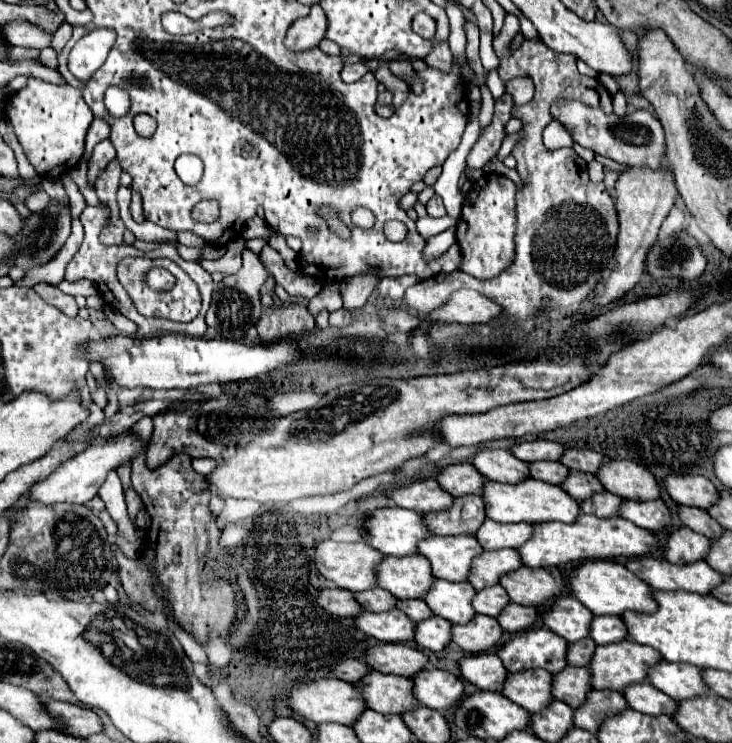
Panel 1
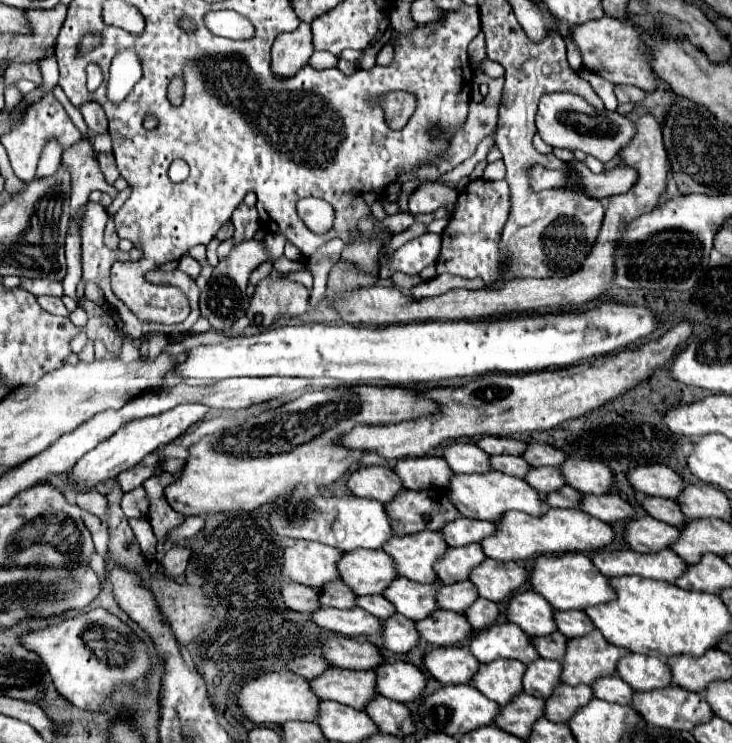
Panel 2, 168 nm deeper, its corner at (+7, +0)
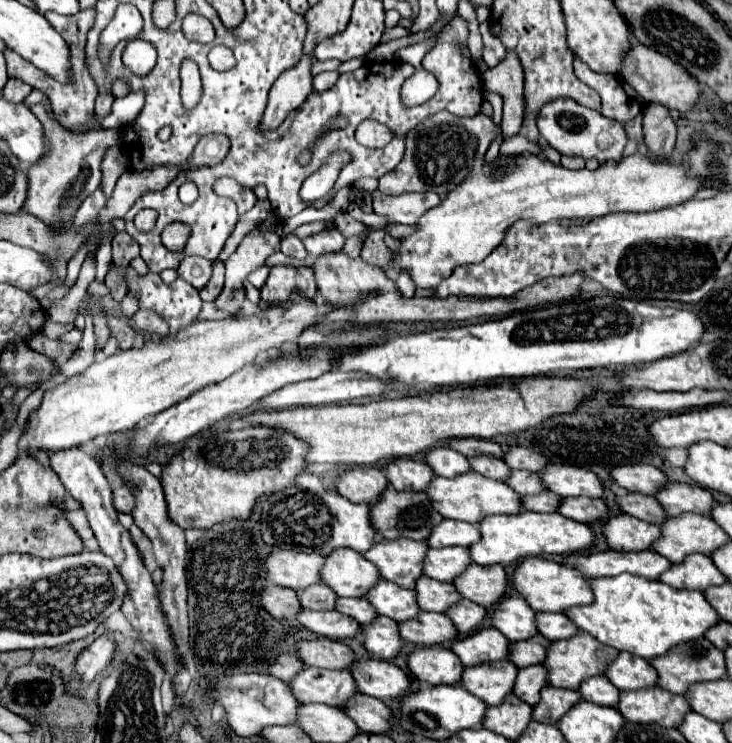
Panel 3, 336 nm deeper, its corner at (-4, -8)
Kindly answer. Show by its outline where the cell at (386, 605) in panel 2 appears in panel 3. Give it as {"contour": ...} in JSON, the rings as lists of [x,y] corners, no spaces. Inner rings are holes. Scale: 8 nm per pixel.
{"contour":[[[339,597],[335,603],[335,609],[351,619],[355,619],[357,623],[363,625],[363,621],[371,621],[371,617],[377,617],[375,609],[371,609],[371,605],[367,605],[367,601],[363,599],[347,599],[347,597]]]}

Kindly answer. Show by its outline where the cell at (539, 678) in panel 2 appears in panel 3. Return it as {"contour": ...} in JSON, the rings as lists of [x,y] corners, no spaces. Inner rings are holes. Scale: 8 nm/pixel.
{"contour":[[[531,665],[531,667],[519,669],[515,685],[513,685],[513,693],[521,701],[525,701],[529,705],[535,705],[535,701],[539,701],[539,689],[543,689],[547,685],[545,675],[547,673],[543,671],[541,665]]]}

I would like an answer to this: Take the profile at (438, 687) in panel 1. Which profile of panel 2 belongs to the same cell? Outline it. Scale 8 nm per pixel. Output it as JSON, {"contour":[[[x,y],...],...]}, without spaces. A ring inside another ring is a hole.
{"contour":[[[394,661],[376,667],[376,683],[380,695],[400,703],[412,703],[426,689],[426,675],[412,663]]]}

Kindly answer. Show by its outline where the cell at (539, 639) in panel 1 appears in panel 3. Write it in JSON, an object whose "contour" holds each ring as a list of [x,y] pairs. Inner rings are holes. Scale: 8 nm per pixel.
{"contour":[[[481,629],[467,637],[457,637],[451,643],[451,651],[463,661],[463,665],[481,665],[483,661],[507,659],[509,641],[497,629]]]}

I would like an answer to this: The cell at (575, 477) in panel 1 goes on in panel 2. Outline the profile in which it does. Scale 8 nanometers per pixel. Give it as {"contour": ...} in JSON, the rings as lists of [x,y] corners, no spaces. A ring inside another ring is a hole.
{"contour":[[[534,467],[532,473],[528,473],[526,481],[540,493],[548,495],[552,491],[558,491],[564,487],[566,479],[560,471],[560,467]]]}

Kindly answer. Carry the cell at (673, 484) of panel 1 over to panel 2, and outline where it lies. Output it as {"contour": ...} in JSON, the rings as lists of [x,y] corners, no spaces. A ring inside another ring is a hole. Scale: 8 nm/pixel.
{"contour":[[[640,465],[630,469],[628,477],[636,491],[650,497],[666,497],[676,501],[684,489],[684,477],[666,465]]]}

